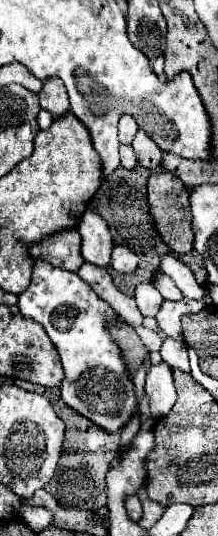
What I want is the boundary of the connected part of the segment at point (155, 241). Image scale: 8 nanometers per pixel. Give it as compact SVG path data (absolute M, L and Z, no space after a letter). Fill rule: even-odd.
M136 165L134 169L124 169L120 167L114 175L110 175L100 191L98 191L98 197L96 197L96 209L98 213L108 221L108 227L112 231L112 237L114 237L114 243L120 243L120 245L126 245L126 247L132 247L132 251L138 255L140 263L138 263L138 269L132 273L132 275L126 275L126 277L120 277L120 279L114 279L114 283L124 289L124 287L132 287L136 283L142 283L142 281L152 281L156 273L160 273L160 253L162 251L170 251L164 243L162 243L162 237L160 233L156 231L154 227L154 221L150 217L150 211L148 211L148 201L146 201L146 181L150 177L150 171L146 171L144 167Z

